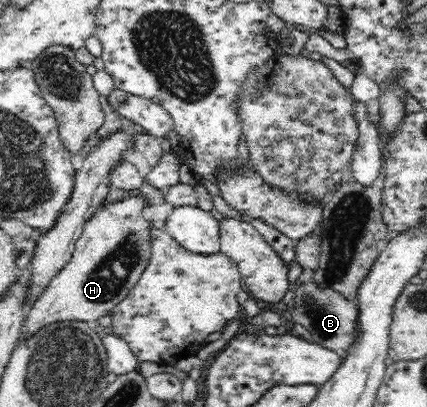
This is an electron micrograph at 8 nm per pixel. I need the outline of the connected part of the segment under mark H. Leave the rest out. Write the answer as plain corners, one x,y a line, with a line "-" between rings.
140,195
100,205
99,211
91,216
90,221
84,225
82,235
76,239
70,259
30,305
25,319
28,336
35,334
49,323
80,320
93,324
100,317
110,315
111,309
128,295
128,290
132,289
133,285
140,281
141,273
151,256
149,229
152,223
144,219
141,214
146,206
148,206
147,199

